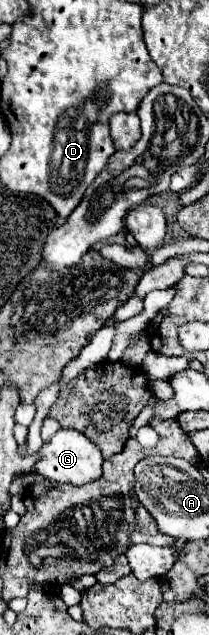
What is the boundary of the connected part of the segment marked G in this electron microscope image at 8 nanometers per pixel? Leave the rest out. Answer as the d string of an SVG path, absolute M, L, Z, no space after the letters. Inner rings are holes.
M61 428L57 434L53 434L53 438L47 444L43 444L37 450L37 454L39 454L39 458L33 466L33 472L41 474L45 478L51 478L53 482L61 482L61 484L71 482L71 484L81 486L83 482L91 482L93 478L101 476L103 456L101 456L99 448L89 438L79 434L77 430Z

